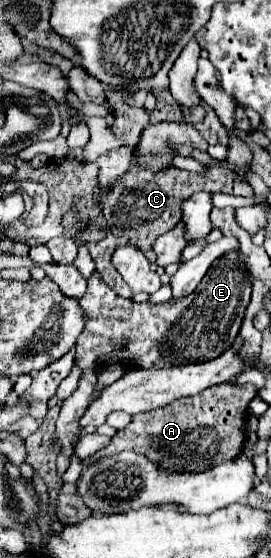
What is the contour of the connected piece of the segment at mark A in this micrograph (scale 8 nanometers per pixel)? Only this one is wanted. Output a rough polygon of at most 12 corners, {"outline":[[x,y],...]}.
{"outline":[[255,384],[137,414],[93,460],[133,450],[195,472],[241,454]]}

